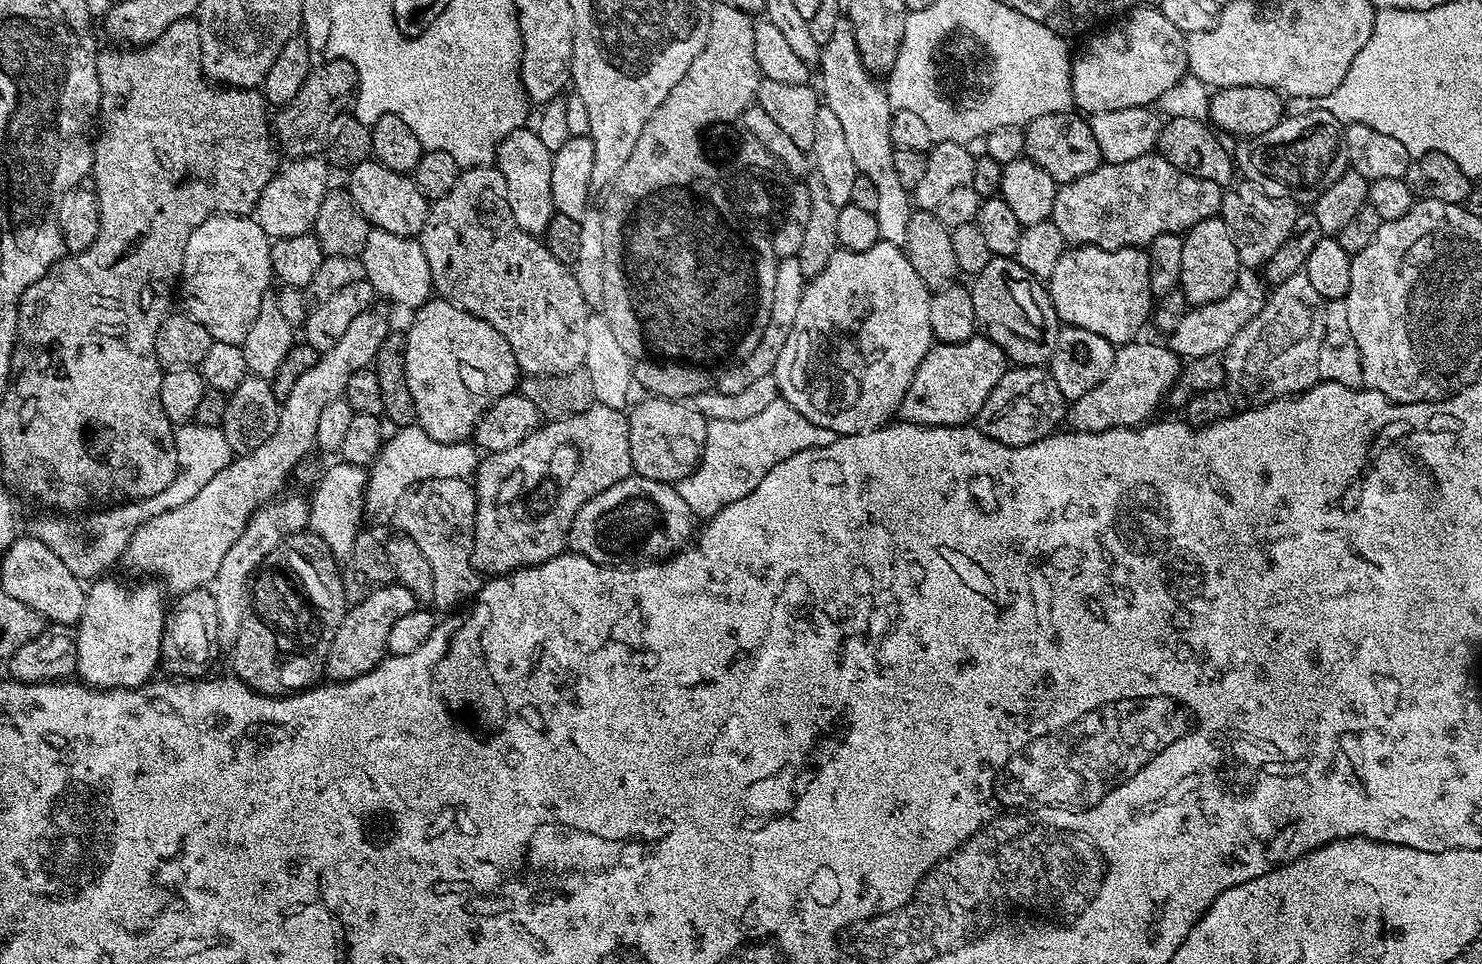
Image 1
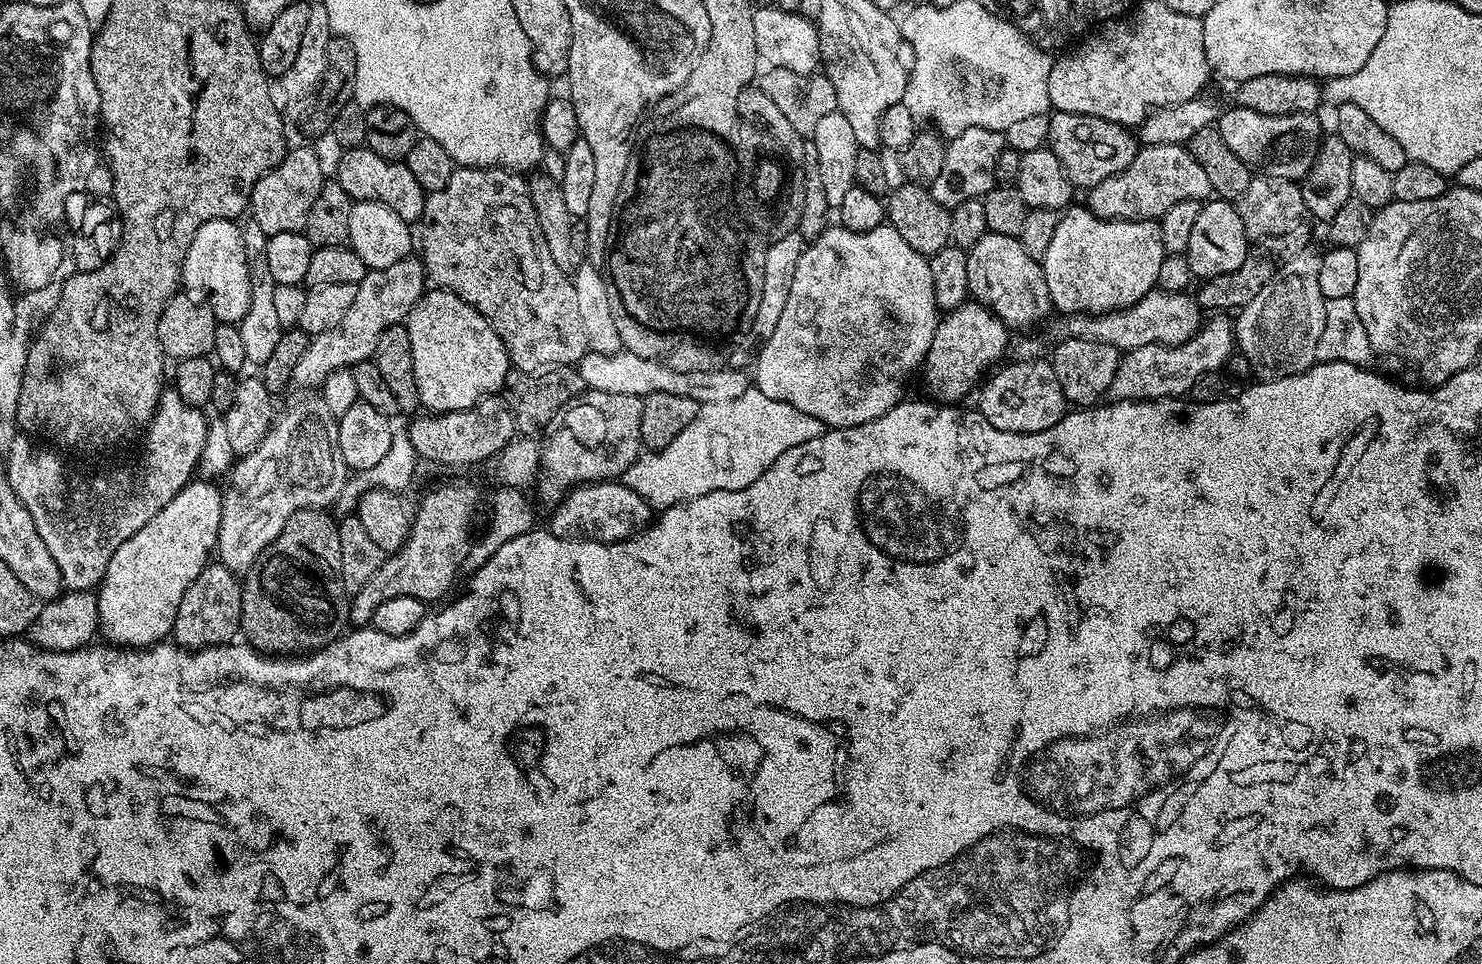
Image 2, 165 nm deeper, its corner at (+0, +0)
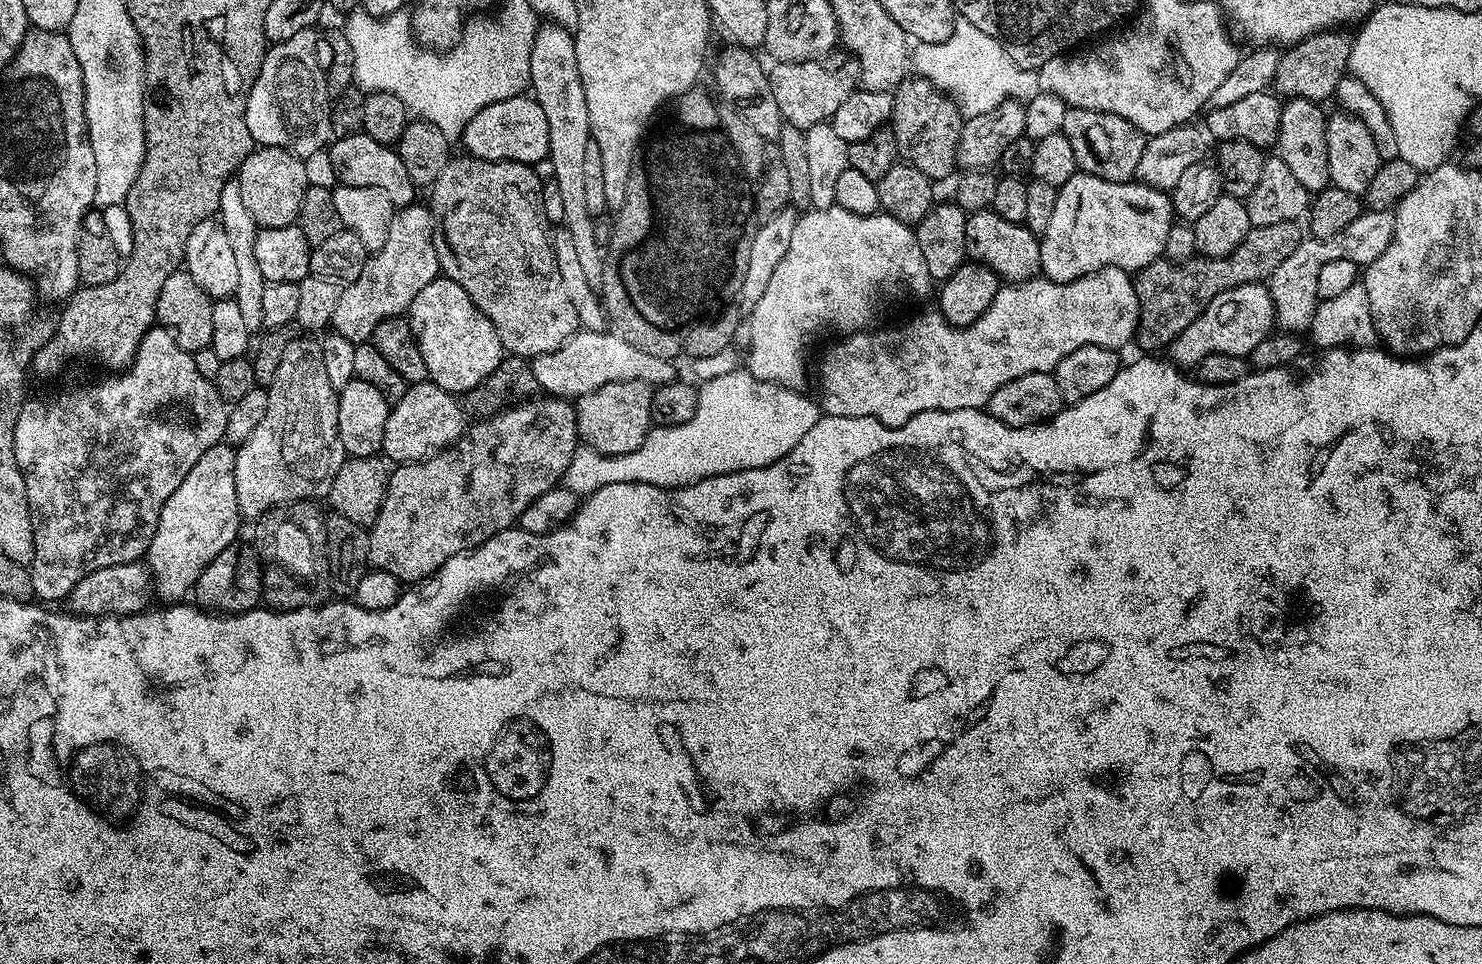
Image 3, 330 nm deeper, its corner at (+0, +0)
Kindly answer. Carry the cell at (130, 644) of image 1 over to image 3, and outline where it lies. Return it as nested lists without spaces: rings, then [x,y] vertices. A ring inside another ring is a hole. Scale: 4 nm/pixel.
[[[227,442],[210,446],[194,462],[190,474],[182,478],[182,486],[166,498],[162,514],[158,518],[158,530],[146,553],[146,567],[152,573],[152,583],[157,597],[164,602],[180,602],[193,591],[206,566],[226,550],[226,546],[237,543],[242,525],[238,510],[238,490],[234,490],[234,466],[236,448]]]

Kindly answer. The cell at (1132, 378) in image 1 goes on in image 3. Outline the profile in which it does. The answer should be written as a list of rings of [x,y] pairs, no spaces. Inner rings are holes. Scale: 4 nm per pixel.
[[[1263,283],[1234,286],[1234,290],[1226,290],[1218,294],[1182,330],[1182,334],[1174,337],[1166,349],[1166,356],[1171,363],[1181,370],[1195,369],[1210,354],[1238,354],[1251,357],[1254,346],[1262,342],[1273,331],[1276,324],[1276,311],[1272,296]]]

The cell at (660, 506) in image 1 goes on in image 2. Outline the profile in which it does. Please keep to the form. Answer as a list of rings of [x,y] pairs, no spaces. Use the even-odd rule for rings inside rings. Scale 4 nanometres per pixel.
[[[593,482],[581,484],[560,499],[551,509],[550,530],[563,540],[593,540],[603,544],[617,544],[647,528],[654,516],[648,504],[634,490],[622,482]]]

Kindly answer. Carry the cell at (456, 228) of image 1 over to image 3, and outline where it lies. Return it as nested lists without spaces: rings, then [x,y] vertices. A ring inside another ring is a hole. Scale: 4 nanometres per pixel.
[[[460,154],[460,157],[449,159],[446,170],[437,178],[436,183],[431,185],[432,201],[430,207],[434,213],[435,223],[438,225],[438,239],[435,241],[436,253],[440,259],[440,271],[447,279],[458,282],[466,294],[490,318],[494,330],[498,330],[498,338],[502,342],[505,353],[522,356],[525,358],[535,358],[558,350],[568,341],[580,328],[580,319],[574,310],[574,302],[570,302],[570,294],[566,294],[566,286],[562,286],[562,274],[558,274],[558,262],[552,249],[550,239],[550,228],[544,218],[544,207],[542,206],[542,181],[536,174],[536,169],[530,164],[519,164],[513,160],[479,160],[476,156]]]

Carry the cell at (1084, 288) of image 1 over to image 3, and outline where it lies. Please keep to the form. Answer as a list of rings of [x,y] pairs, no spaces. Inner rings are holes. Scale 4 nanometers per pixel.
[[[1077,171],[1058,189],[1058,202],[1050,217],[1043,236],[1040,237],[1040,270],[1047,279],[1065,284],[1083,276],[1089,276],[1103,268],[1120,268],[1135,274],[1150,262],[1161,259],[1166,246],[1166,234],[1174,223],[1172,202],[1167,191],[1152,188],[1139,182],[1110,182],[1089,172]]]

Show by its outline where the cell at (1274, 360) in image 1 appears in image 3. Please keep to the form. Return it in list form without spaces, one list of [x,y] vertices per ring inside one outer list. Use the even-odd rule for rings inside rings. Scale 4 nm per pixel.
[[[1364,210],[1361,211],[1358,218],[1354,218],[1354,222],[1350,222],[1350,226],[1346,226],[1346,230],[1342,230],[1330,238],[1301,239],[1298,250],[1294,250],[1294,254],[1290,254],[1290,258],[1286,258],[1286,262],[1282,262],[1282,266],[1278,266],[1278,270],[1274,270],[1272,279],[1267,281],[1266,284],[1274,302],[1276,324],[1279,327],[1284,327],[1281,329],[1288,334],[1307,333],[1312,327],[1312,319],[1316,313],[1318,273],[1322,271],[1322,266],[1326,266],[1326,262],[1334,262],[1334,258],[1350,258],[1350,262],[1354,262],[1357,266],[1367,266],[1370,262],[1374,262],[1374,258],[1378,258],[1378,254],[1382,254],[1386,250],[1386,246],[1390,246],[1390,238],[1394,234],[1395,221],[1396,217],[1391,211],[1373,212]]]

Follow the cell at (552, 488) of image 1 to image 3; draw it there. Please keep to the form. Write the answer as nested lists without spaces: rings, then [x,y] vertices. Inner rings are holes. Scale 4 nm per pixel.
[[[610,382],[575,401],[576,425],[583,443],[607,456],[630,454],[642,446],[652,423],[653,385],[646,382]]]

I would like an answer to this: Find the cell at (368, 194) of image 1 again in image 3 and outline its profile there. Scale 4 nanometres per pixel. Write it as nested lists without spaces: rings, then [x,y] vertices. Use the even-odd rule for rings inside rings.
[[[361,130],[333,139],[327,152],[328,164],[339,183],[346,186],[374,186],[374,190],[382,190],[382,194],[390,198],[392,207],[396,210],[417,203],[418,186],[410,178],[410,173],[406,171],[406,165],[396,153],[395,147],[374,142],[374,138],[370,138]]]

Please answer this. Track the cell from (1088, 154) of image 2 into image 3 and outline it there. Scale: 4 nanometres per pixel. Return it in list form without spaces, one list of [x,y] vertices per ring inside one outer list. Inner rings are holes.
[[[1068,108],[1062,126],[1064,137],[1074,149],[1076,167],[1079,171],[1123,184],[1129,183],[1136,176],[1138,162],[1142,162],[1146,137],[1133,124],[1126,122],[1126,118],[1118,118],[1118,114],[1106,114],[1098,110]]]

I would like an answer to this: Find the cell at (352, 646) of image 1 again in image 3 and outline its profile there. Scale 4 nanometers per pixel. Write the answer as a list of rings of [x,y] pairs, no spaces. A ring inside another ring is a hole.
[[[529,398],[521,403],[503,408],[501,412],[487,418],[480,418],[476,424],[467,429],[464,435],[449,448],[443,448],[434,456],[429,456],[427,460],[414,460],[411,464],[396,464],[391,469],[386,494],[382,506],[378,510],[378,518],[367,529],[368,533],[368,563],[372,568],[386,570],[386,574],[394,574],[402,582],[419,582],[428,576],[433,576],[437,570],[450,558],[454,558],[463,552],[469,552],[471,548],[476,548],[480,544],[485,544],[491,536],[499,532],[505,532],[519,521],[522,510],[530,506],[546,490],[557,487],[564,479],[564,471],[570,466],[574,458],[578,441],[581,439],[576,425],[576,409],[567,399],[564,398]]]

